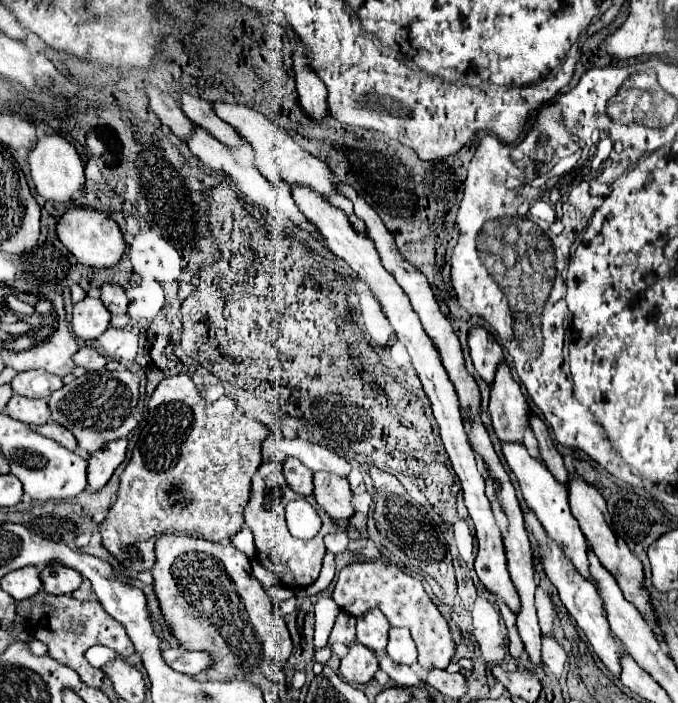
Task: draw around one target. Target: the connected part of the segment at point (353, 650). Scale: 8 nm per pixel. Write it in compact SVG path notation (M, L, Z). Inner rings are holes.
M352 644L346 658L342 658L342 664L340 664L340 672L342 676L348 680L348 682L354 682L354 684L364 684L364 682L370 682L378 670L378 660L374 656L372 650L368 650L366 646L362 644Z

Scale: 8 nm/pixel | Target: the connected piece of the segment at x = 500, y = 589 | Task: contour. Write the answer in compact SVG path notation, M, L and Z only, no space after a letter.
M290 188L292 192L292 198L296 202L296 206L304 206L302 214L318 228L318 232L324 236L324 242L326 246L336 254L340 256L342 260L346 260L350 264L350 268L354 270L354 274L368 284L368 288L372 290L372 294L378 298L386 318L390 320L392 328L396 330L396 336L398 340L406 346L410 358L412 358L412 366L430 398L430 404L432 404L432 412L434 412L434 418L440 426L440 438L444 442L444 448L448 452L448 458L452 462L452 468L454 472L458 474L460 478L460 484L462 484L462 492L464 492L464 504L470 512L470 518L474 522L474 528L476 528L476 540L478 540L478 556L476 556L476 562L474 562L474 568L476 568L476 574L480 578L480 582L492 592L496 594L498 598L504 600L506 606L512 608L512 612L518 614L518 592L510 580L510 574L506 570L506 556L504 556L504 546L502 546L502 534L500 534L500 528L494 520L494 514L490 510L490 500L486 498L486 484L484 484L484 478L478 470L478 464L476 464L476 456L468 444L468 438L466 438L466 432L464 432L464 426L462 426L462 416L460 416L460 410L458 410L458 398L456 398L456 392L454 392L454 386L450 384L450 378L440 362L440 356L432 344L432 340L426 336L426 332L422 330L422 324L418 320L418 316L414 314L412 306L410 306L410 300L408 296L402 292L402 288L394 282L394 278L384 270L384 266L380 264L380 256L374 248L374 242L370 242L370 238L366 236L358 236L358 232L354 232L350 228L350 222L346 220L346 214L340 212L340 208L334 208L332 204L326 204L326 198L324 196L318 196L318 192L310 192L310 188Z

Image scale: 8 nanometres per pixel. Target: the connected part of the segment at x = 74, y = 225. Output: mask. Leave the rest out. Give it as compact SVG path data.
M68 208L58 222L56 234L58 234L58 240L78 258L78 262L82 262L84 266L92 266L92 268L116 266L118 260L122 258L122 252L126 246L118 224L102 210Z

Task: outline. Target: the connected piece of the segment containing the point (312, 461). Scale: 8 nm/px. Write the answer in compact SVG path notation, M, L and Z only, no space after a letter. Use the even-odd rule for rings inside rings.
M288 438L288 442L286 440L280 442L280 448L284 448L284 452L288 452L288 456L296 456L312 472L326 470L326 472L334 472L344 478L350 472L350 464L342 456L334 454L332 450L328 450L320 444L314 444L314 442L302 440L302 438Z

